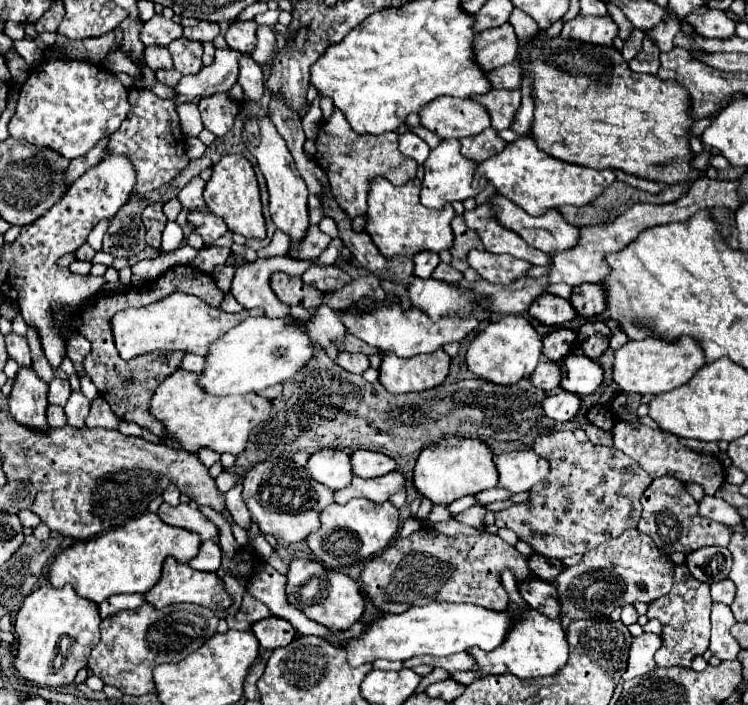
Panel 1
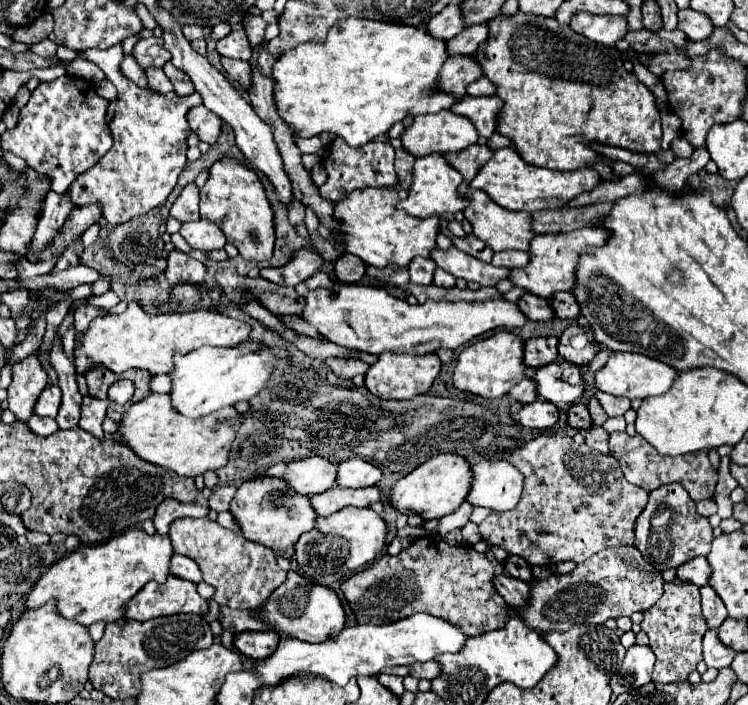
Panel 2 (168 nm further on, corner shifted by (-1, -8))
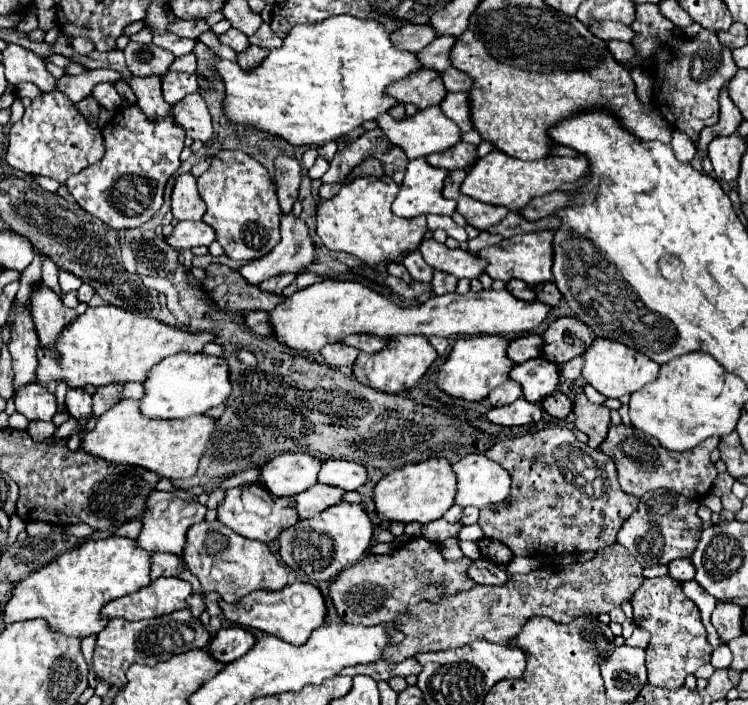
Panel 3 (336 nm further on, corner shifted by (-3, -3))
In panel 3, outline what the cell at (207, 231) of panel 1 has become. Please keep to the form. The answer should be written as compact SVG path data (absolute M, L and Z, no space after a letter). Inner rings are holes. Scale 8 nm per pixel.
M186 220L174 226L172 236L168 236L168 244L176 250L194 248L194 246L210 246L214 242L214 228L210 228L202 220Z

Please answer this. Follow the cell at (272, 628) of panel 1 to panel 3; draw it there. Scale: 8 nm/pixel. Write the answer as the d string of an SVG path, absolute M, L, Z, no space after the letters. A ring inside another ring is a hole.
M232 626L232 628L222 628L216 638L210 642L210 652L214 652L216 660L222 660L224 664L238 660L244 656L250 648L254 648L254 634L248 632L246 628Z

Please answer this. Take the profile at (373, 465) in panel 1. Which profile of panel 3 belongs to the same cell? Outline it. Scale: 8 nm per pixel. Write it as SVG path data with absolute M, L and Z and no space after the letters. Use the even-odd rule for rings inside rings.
M330 458L322 462L318 480L322 484L330 484L330 486L338 486L344 490L358 490L364 482L366 482L366 468L358 462L350 462L350 460L338 460L338 458Z

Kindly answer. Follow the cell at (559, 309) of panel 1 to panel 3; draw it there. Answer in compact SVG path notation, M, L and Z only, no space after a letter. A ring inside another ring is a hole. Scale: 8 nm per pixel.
M510 280L508 286L506 286L506 290L508 290L512 296L520 298L520 300L526 300L526 302L534 302L534 300L536 300L534 288L530 288L530 286L528 286L526 282L522 282L522 280Z

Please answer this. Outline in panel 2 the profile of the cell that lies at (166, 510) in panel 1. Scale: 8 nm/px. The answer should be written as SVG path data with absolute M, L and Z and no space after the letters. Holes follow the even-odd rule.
M176 519L170 529L170 541L176 553L194 559L208 585L214 587L214 601L232 609L256 609L286 579L286 571L276 565L272 549L248 541L242 535L206 519Z

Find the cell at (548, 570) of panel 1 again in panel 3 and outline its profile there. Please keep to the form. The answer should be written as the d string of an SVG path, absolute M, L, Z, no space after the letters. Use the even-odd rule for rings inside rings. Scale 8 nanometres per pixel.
M482 538L482 540L478 542L478 546L480 546L482 554L488 556L488 558L490 558L494 564L498 564L498 566L508 566L510 560L514 558L514 554L510 552L510 548L506 548L506 546L504 546L502 542L498 542L498 540Z

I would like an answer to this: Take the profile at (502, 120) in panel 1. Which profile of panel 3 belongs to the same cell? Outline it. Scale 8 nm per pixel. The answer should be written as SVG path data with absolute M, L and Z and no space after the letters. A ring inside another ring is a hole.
M452 92L452 94L448 94L442 100L440 108L442 108L442 112L448 118L452 118L462 128L462 132L470 132L474 128L474 122L472 122L472 106L470 106L468 92Z

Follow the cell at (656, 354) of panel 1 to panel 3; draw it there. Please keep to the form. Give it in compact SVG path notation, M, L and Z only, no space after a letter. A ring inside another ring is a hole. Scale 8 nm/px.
M596 338L594 344L584 352L584 358L586 358L586 364L582 370L584 380L608 398L622 398L624 394L638 392L646 384L654 382L660 372L660 366L654 360L646 358L644 354L640 354L624 344L618 344L614 340L606 340L606 338Z

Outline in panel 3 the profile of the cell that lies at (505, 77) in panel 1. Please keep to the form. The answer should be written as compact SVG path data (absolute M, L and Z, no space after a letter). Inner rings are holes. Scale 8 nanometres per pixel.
M448 68L446 72L442 72L442 76L444 76L444 84L446 84L446 90L450 90L450 92L458 92L458 90L462 90L462 92L468 92L470 88L472 88L472 84L474 84L474 80L470 78L470 76L466 76L466 74L462 74L458 68Z

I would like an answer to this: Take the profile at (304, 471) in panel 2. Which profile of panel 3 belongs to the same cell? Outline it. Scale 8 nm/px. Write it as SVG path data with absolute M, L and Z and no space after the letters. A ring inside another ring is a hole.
M304 452L282 454L262 466L260 482L274 496L296 496L318 482L322 460Z

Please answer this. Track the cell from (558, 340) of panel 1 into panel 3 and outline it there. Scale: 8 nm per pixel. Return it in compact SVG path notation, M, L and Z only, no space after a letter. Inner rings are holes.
M528 334L528 336L520 336L512 340L508 354L510 354L510 360L514 360L514 364L522 364L526 360L540 358L542 356L542 336Z

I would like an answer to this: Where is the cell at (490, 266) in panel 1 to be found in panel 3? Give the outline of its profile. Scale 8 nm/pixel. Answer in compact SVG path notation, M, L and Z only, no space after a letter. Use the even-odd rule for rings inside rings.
M434 238L424 240L420 252L434 270L448 272L456 278L468 278L468 280L478 278L480 274L484 274L484 270L488 266L486 260L472 256L468 250L462 250L462 248L452 250L446 244L436 242Z

